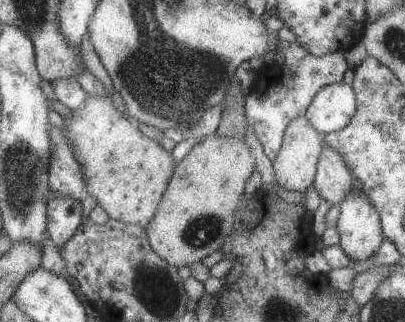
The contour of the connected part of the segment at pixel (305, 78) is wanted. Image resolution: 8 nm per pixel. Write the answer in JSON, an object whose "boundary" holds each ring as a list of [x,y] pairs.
{"boundary":[[[280,41],[278,44],[284,62],[280,65],[262,66],[255,72],[251,91],[244,97],[246,123],[254,131],[256,139],[264,149],[264,155],[272,163],[282,145],[283,133],[294,116],[303,116],[316,92],[324,86],[340,83],[348,69],[344,49],[328,52],[316,57],[304,51],[298,44]]]}

